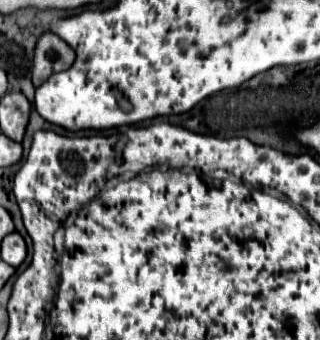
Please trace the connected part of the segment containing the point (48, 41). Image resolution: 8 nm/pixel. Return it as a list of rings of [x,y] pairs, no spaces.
[[[42,33],[34,49],[34,65],[32,65],[34,87],[40,87],[52,73],[70,69],[74,61],[76,61],[74,49],[68,43],[64,43],[54,33]]]

